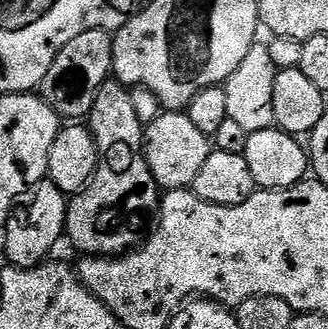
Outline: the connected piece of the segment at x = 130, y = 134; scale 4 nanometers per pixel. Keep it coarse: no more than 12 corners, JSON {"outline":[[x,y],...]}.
{"outline":[[121,81],[88,128],[96,171],[66,207],[67,242],[121,255],[160,208],[144,125]]}

